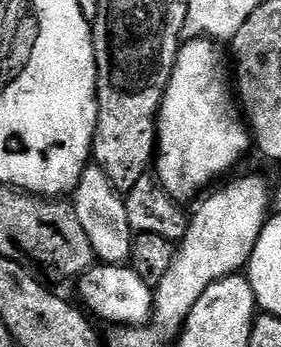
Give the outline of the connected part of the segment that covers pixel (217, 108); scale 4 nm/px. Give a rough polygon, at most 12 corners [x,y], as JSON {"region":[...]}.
{"region":[[225,51],[176,53],[154,173],[181,200],[250,150]]}

